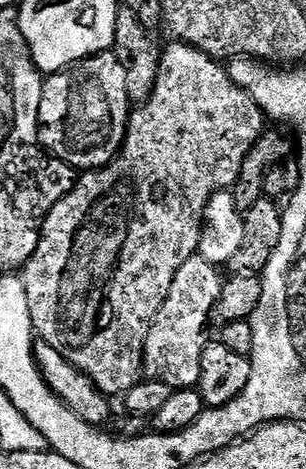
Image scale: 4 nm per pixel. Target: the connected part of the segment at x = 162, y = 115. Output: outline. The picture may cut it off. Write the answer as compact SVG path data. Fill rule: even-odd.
M172 44L166 47L165 54L160 54L154 89L145 101L140 102L134 108L137 110L130 115L129 125L127 117L127 124L123 129L123 140L116 150L113 160L109 164L101 166L100 169L94 170L97 177L89 177L85 172L82 172L76 178L76 183L80 185L81 189L74 185L73 188L77 193L70 190L73 197L66 194L69 201L65 201L65 205L56 202L50 207L49 212L53 214L53 217L49 216L48 213L45 215L49 225L41 221L39 228L39 232L44 235L45 241L39 238L38 245L33 252L37 257L37 261L30 257L33 269L23 269L23 279L25 279L23 280L23 286L29 300L32 330L40 340L45 341L63 359L80 372L88 375L97 390L107 397L124 394L140 380L147 328L169 292L180 265L198 252L198 241L203 232L205 208L214 193L222 188L221 176L224 175L225 169L231 175L239 173L244 157L267 129L265 114L258 111L255 99L247 97L238 85L233 84L233 80L229 78L224 64L218 63L205 53L200 53L193 45Z

